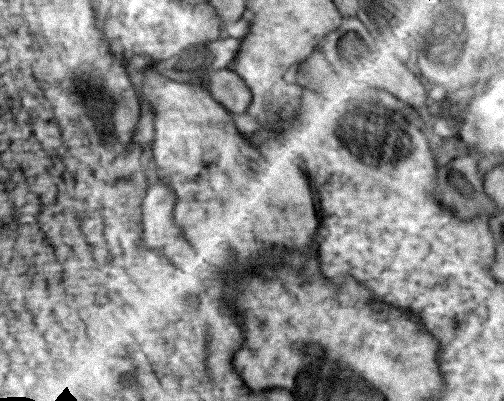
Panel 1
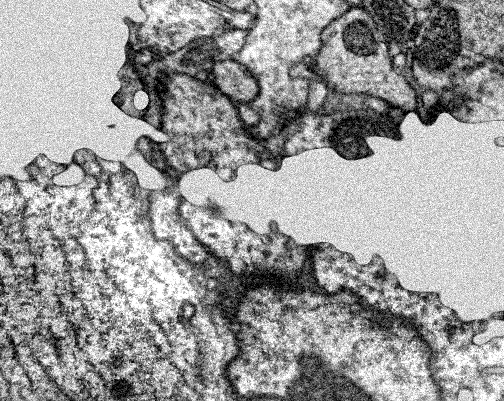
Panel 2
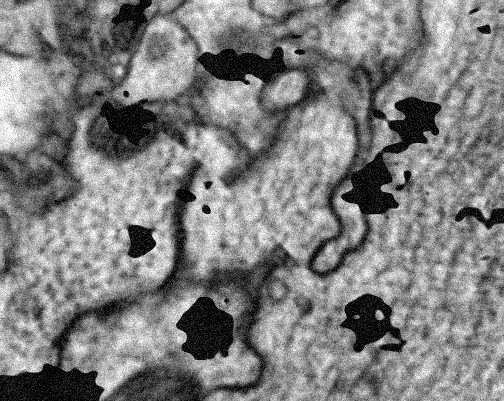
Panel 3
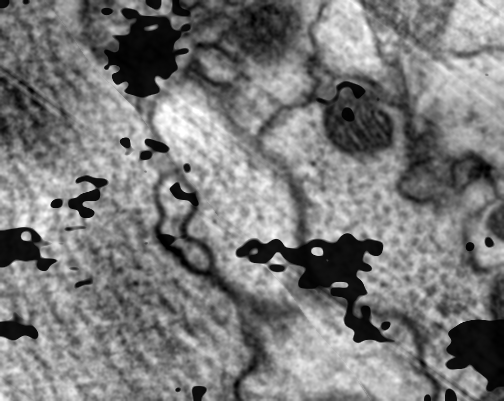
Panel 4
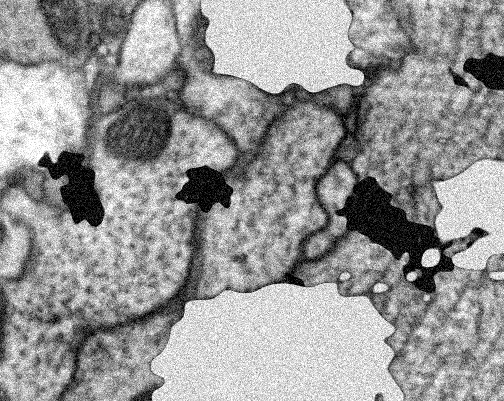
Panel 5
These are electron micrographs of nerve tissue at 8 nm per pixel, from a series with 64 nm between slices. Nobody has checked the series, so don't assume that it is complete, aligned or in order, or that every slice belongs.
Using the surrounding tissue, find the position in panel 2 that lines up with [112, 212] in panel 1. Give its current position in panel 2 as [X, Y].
[119, 204]

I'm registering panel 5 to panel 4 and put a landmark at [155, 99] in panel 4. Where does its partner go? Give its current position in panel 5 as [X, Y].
[340, 110]

